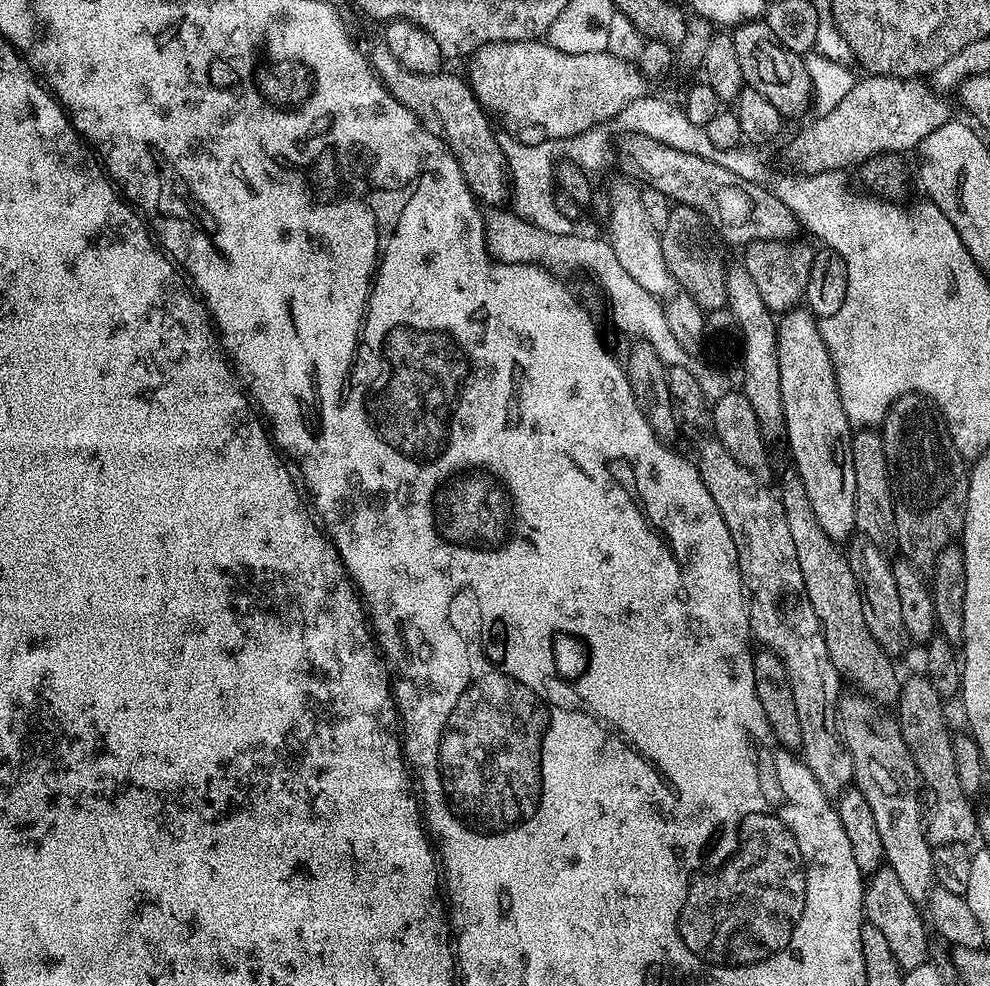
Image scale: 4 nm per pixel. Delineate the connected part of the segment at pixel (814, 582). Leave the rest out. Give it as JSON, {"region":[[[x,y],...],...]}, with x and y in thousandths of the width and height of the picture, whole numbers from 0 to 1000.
{"region":[[[795,473],[788,483],[786,502],[791,520],[794,521],[794,533],[798,546],[806,561],[806,572],[810,579],[810,588],[814,593],[815,606],[826,627],[831,647],[834,649],[835,663],[844,678],[851,683],[854,691],[862,690],[864,697],[873,705],[894,716],[901,716],[909,709],[910,687],[905,687],[902,666],[895,662],[875,634],[875,625],[871,620],[871,609],[857,565],[845,549],[838,546],[826,530],[819,516],[818,505],[810,492],[803,474]]]}

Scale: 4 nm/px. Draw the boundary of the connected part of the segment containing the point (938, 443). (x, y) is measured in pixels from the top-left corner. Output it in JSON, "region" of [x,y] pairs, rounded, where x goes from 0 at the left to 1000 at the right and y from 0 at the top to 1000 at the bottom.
{"region":[[[927,398],[915,399],[897,413],[891,431],[891,441],[898,462],[897,479],[901,489],[905,530],[904,555],[909,556],[908,563],[918,568],[924,576],[940,577],[954,555],[963,551],[974,539],[974,522],[978,508],[978,479],[975,468],[966,458],[962,445],[958,442],[958,431],[954,429],[949,415],[938,403]]]}

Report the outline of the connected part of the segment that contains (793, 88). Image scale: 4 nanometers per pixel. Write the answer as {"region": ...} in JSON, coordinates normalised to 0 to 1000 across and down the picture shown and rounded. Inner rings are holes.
{"region":[[[771,19],[745,24],[738,29],[737,35],[745,64],[749,67],[753,86],[766,91],[766,95],[771,95],[782,108],[782,112],[788,114],[789,119],[804,118],[815,108],[816,101],[818,105],[821,92],[812,66],[812,57],[790,48],[786,39],[782,39],[782,30],[778,30],[778,26]]]}

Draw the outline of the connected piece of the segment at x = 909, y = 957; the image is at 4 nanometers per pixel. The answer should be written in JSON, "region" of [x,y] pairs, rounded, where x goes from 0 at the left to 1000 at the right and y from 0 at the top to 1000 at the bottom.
{"region":[[[891,878],[885,884],[876,889],[873,902],[873,927],[876,936],[881,937],[887,943],[891,943],[891,948],[899,958],[899,963],[907,972],[910,982],[916,984],[923,980],[931,980],[938,977],[937,970],[937,943],[938,938],[929,930],[926,914],[921,912],[919,907],[915,907],[907,886],[896,878]]]}

